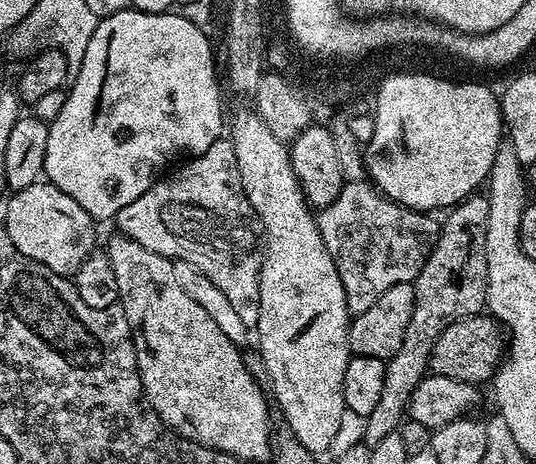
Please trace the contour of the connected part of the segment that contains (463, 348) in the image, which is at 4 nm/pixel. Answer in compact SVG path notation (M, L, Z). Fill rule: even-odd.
M479 314L453 322L432 346L429 371L436 376L456 378L475 386L493 381L504 359L504 329L493 316Z

